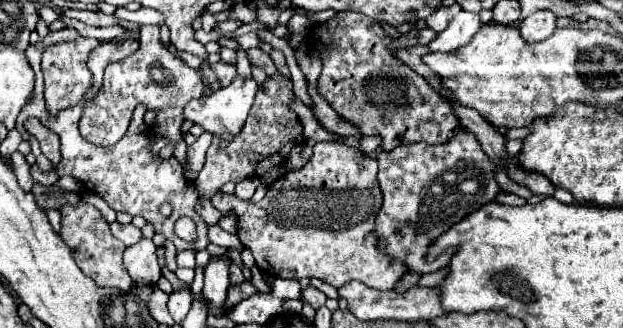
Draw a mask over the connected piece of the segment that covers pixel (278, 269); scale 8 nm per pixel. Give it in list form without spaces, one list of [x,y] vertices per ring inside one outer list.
[[[328,140],[318,142],[314,146],[312,158],[300,170],[292,170],[280,176],[274,184],[270,184],[266,196],[258,204],[222,192],[218,192],[210,202],[214,206],[234,206],[234,212],[238,216],[238,238],[246,248],[252,250],[256,266],[268,276],[290,280],[320,278],[322,282],[326,282],[326,276],[330,276],[332,280],[326,284],[334,288],[358,280],[374,290],[392,290],[398,278],[406,272],[406,266],[404,262],[398,262],[376,248],[378,238],[374,234],[372,214],[376,218],[382,204],[376,172],[378,162],[374,158],[362,154],[358,148],[350,148],[342,142]]]

